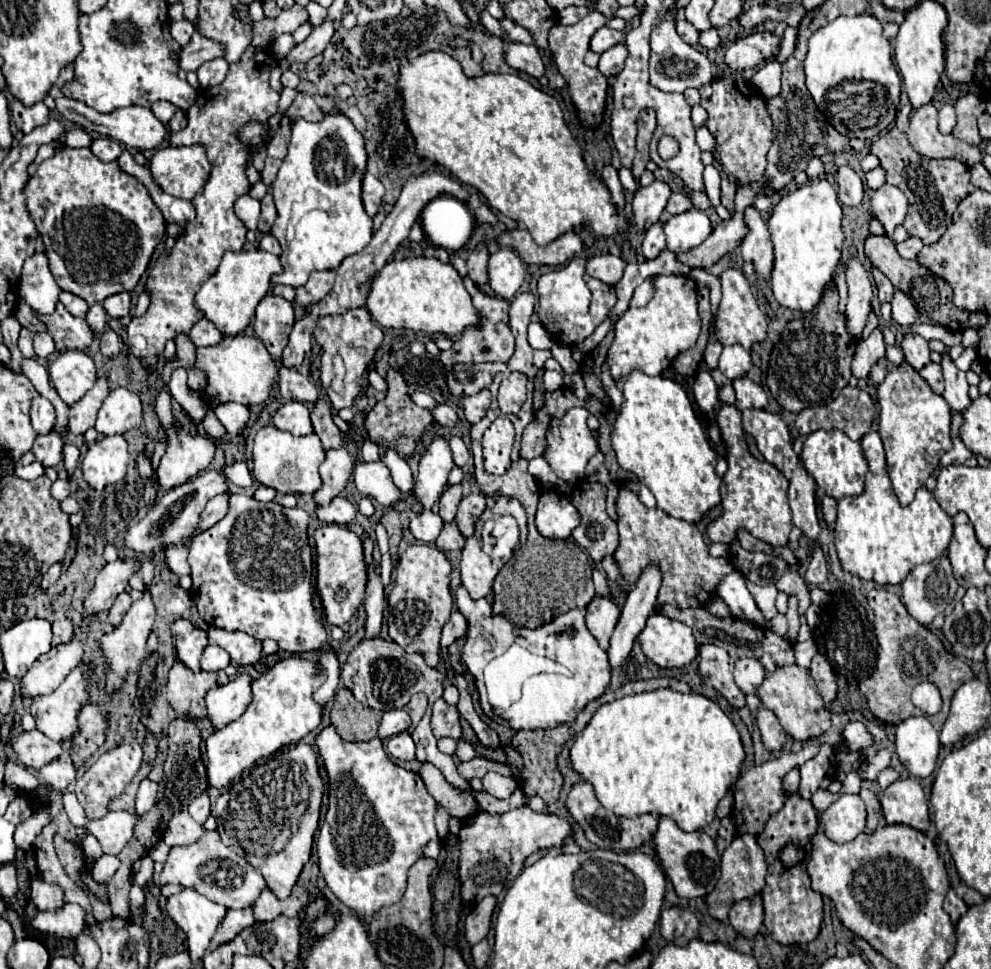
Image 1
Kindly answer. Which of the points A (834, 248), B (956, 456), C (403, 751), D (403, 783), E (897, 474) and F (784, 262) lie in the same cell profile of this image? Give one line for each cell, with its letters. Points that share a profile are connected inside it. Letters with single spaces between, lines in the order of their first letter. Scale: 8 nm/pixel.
A F
B
C
D
E

